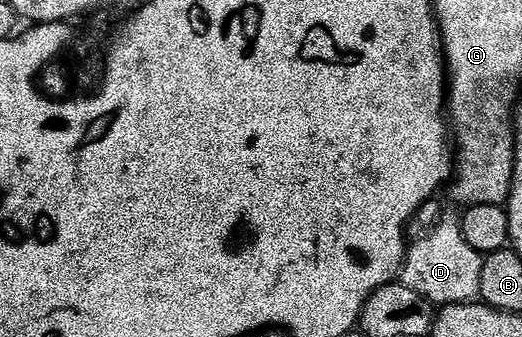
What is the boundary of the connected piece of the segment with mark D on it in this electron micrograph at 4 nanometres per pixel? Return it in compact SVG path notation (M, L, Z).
M444 216L429 233L418 235L408 245L401 281L439 308L473 302L481 292L483 260L484 255L479 254L469 240L465 240L462 221L458 217Z

